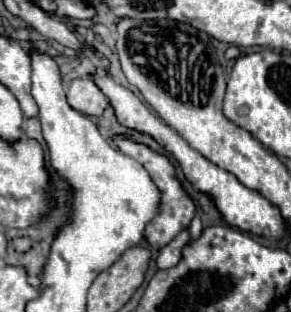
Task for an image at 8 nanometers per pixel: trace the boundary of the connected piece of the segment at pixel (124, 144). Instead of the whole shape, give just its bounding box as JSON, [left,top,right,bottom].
[113,136,195,248]

